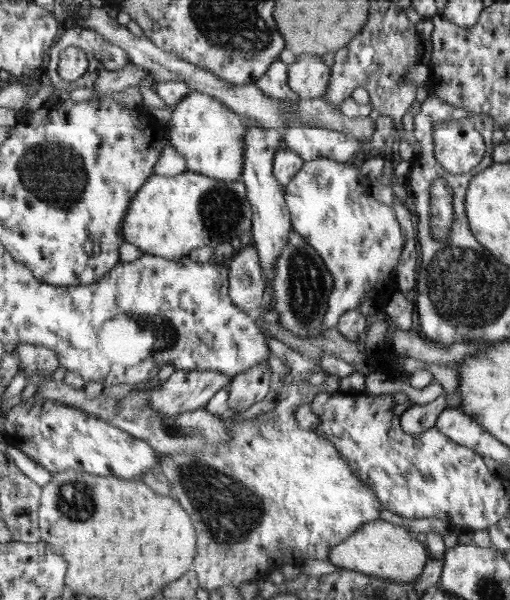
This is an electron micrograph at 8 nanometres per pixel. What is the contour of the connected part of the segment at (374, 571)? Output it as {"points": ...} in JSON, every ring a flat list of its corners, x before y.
{"points":[[374,520,364,524,348,541,331,549,331,563,340,569,355,570,368,576,392,580,397,584,415,583,424,574,430,560,426,544,418,542,415,535,403,527,394,526,386,520]]}

